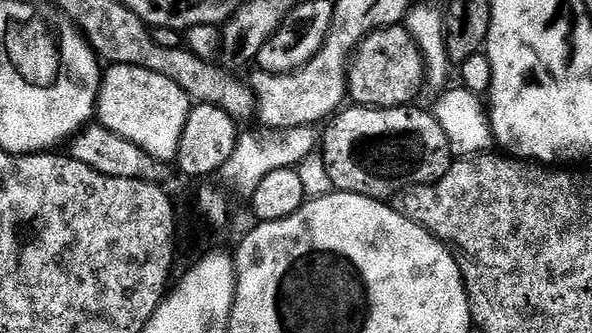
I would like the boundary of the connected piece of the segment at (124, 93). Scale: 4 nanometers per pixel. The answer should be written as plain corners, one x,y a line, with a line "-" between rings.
114,64
104,69
95,116
103,127
119,134
119,138
127,138
127,142
151,158
173,162
177,159
179,138
183,138
190,107
190,96
171,78
139,66

